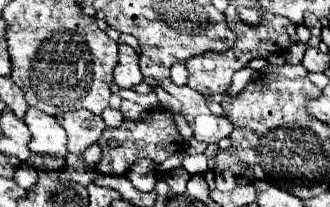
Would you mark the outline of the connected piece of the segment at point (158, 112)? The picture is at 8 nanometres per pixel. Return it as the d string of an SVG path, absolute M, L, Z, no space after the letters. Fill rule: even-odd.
M161 107L143 111L137 121L123 119L123 123L119 127L107 127L103 131L103 137L97 143L101 145L103 155L101 155L99 163L95 165L95 171L101 173L101 175L123 175L123 173L127 173L129 165L135 163L141 157L147 157L153 163L163 163L167 157L171 157L173 153L177 153L177 151L181 151L185 147L185 139L179 135L179 129L175 125L173 113L167 111L167 109L161 109ZM109 137L117 137L119 139L119 147L111 149L107 145Z

